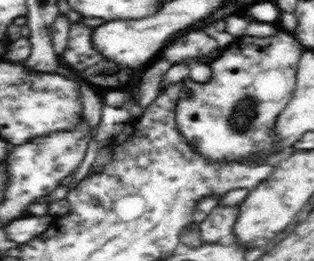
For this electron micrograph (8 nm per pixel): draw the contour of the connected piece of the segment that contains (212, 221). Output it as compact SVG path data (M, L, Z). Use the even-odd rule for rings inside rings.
M217 205L200 223L200 238L205 244L225 242L233 237L233 226L238 216L239 205Z

